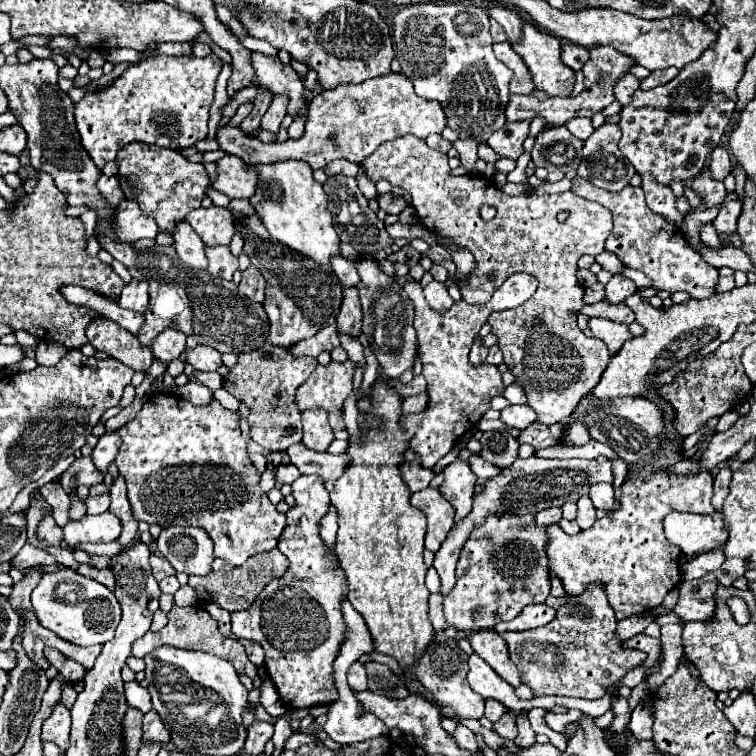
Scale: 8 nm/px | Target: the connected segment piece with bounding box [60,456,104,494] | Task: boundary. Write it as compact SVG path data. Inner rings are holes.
M90 456L76 458L74 464L60 476L60 484L66 490L66 494L76 490L78 486L94 486L94 484L100 484L102 480L104 476L94 468Z

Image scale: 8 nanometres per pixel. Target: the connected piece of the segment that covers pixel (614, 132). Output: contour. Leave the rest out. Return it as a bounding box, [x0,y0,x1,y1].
[578,122,636,192]

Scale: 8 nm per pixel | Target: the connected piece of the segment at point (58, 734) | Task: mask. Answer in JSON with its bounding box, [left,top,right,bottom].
[42,702,70,750]

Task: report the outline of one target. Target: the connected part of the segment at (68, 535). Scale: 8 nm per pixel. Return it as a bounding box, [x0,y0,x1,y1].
[64,512,120,550]

